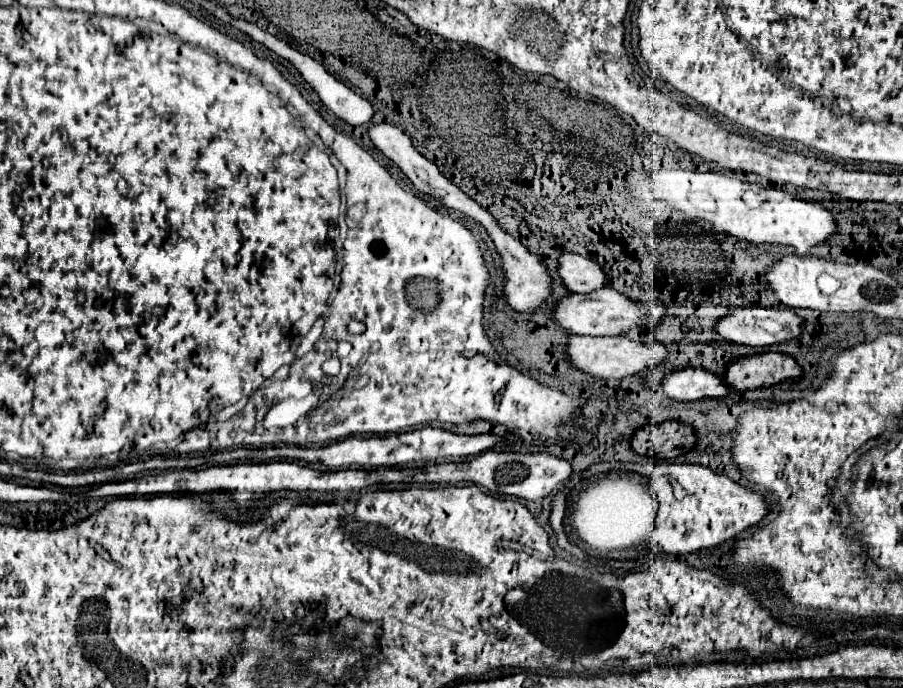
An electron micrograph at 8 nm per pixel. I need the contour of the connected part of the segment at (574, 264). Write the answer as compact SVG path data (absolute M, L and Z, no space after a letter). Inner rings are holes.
M563 253L559 257L559 275L573 293L591 293L595 289L607 287L609 283L609 277L597 261L577 253Z

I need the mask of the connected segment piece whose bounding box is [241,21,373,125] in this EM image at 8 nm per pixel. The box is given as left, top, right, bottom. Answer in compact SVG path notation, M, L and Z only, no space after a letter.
M245 21L245 27L241 25L241 31L245 31L253 41L263 43L265 47L269 47L269 49L271 49L273 53L277 53L279 57L291 61L291 63L297 67L297 71L303 75L303 79L317 91L317 95L319 95L319 99L323 101L323 105L325 105L327 109L331 109L339 119L343 119L343 121L349 123L349 125L367 125L367 123L371 121L371 117L373 117L373 107L371 107L371 103L369 103L367 99L359 97L357 93L353 93L353 91L351 91L349 87L345 87L343 83L339 83L333 75L329 75L329 73L325 71L325 67L323 67L321 63L317 63L317 61L313 61L309 55L303 55L303 53L299 53L297 49L289 47L287 43L283 43L283 41L277 39L275 35L271 35L271 33L267 33L267 31L261 31L261 29L259 29L257 25L253 25L253 23L247 23L247 21Z

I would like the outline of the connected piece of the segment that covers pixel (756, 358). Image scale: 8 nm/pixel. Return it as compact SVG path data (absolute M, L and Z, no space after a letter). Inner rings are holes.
M763 353L729 363L723 381L733 391L749 391L759 387L773 387L783 381L799 381L801 377L803 369L791 355Z

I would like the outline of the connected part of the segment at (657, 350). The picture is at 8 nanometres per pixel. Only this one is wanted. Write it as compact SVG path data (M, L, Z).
M571 335L569 345L567 345L567 357L577 369L581 369L593 377L623 379L623 377L639 375L643 371L653 371L655 367L665 363L665 359L669 357L669 351L663 345L653 347L653 345L647 345L641 341L631 341L627 337L579 337L579 335Z

